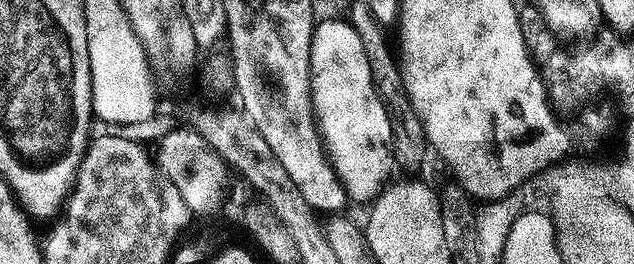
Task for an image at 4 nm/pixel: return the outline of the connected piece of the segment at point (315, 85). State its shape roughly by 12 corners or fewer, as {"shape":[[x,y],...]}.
{"shape":[[351,23],[312,29],[312,108],[344,191],[394,171],[392,126]]}

